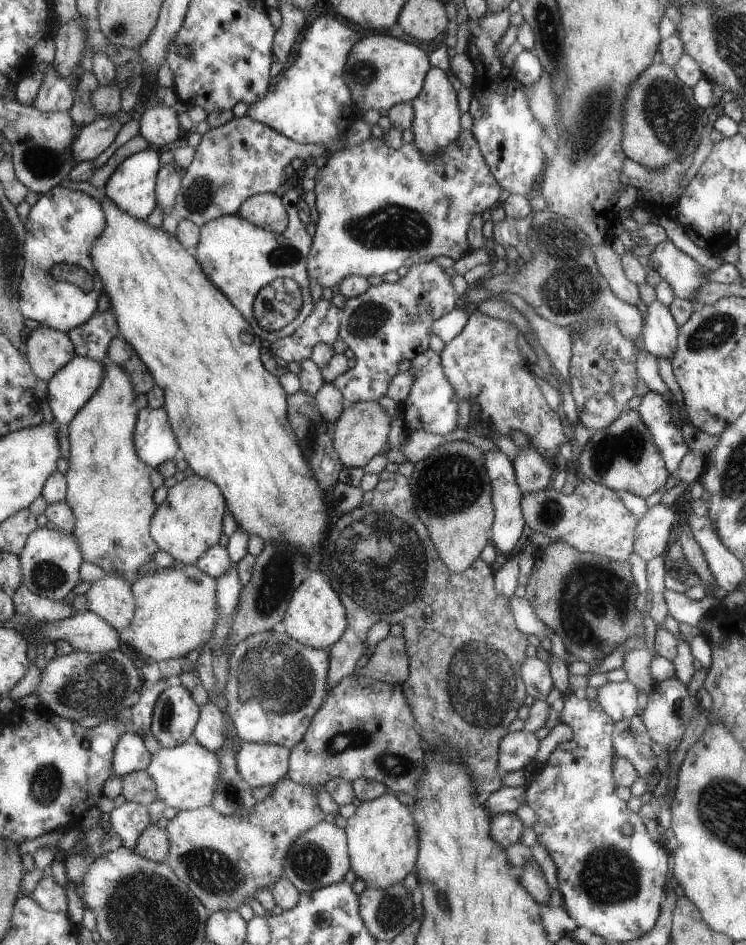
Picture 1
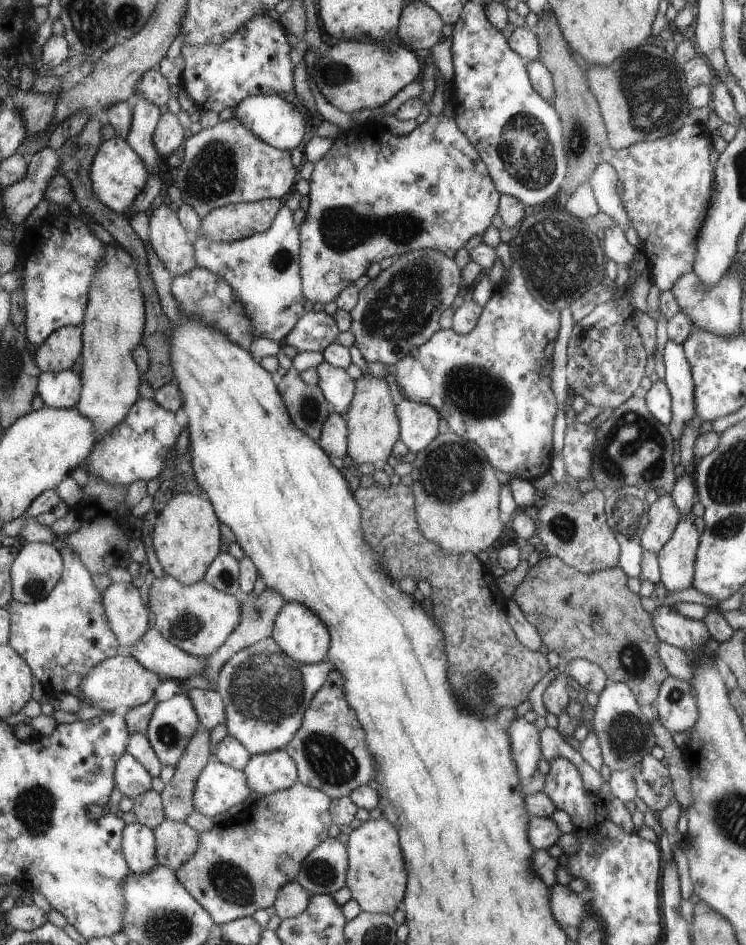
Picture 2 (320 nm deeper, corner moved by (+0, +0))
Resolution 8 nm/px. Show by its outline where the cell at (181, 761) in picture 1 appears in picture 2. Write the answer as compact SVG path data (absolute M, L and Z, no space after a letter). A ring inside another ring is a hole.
M213 759L203 769L195 789L195 811L214 817L235 804L245 804L254 793L247 773Z

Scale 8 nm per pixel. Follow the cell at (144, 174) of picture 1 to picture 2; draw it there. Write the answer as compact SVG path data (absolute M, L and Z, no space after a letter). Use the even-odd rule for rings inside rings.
M114 136L104 141L95 157L91 176L97 196L115 212L126 214L137 196L143 192L150 177L146 162L135 152L127 139Z

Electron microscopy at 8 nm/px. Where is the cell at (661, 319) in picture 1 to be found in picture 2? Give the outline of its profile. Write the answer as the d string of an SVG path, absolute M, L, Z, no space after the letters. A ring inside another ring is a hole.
M667 339L661 358L664 364L663 380L670 391L671 416L666 424L671 438L677 442L683 426L695 417L694 384L689 363L685 358L682 346Z

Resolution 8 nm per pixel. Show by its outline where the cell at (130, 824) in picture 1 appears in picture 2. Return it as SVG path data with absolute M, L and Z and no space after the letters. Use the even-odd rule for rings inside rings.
M139 822L127 823L123 834L123 852L133 872L146 873L159 864L152 828Z

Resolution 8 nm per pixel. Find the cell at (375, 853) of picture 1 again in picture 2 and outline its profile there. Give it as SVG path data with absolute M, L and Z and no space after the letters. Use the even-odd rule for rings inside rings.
M382 814L379 819L365 821L353 830L347 846L350 858L347 886L351 897L363 911L395 914L407 890L406 858L397 828Z

